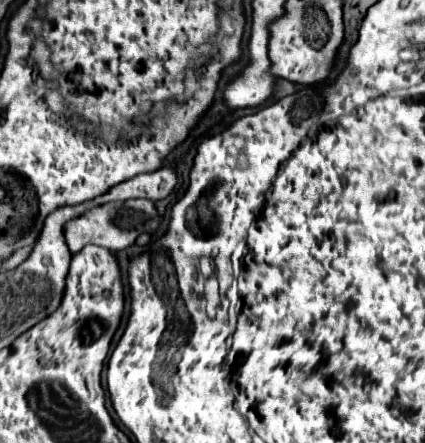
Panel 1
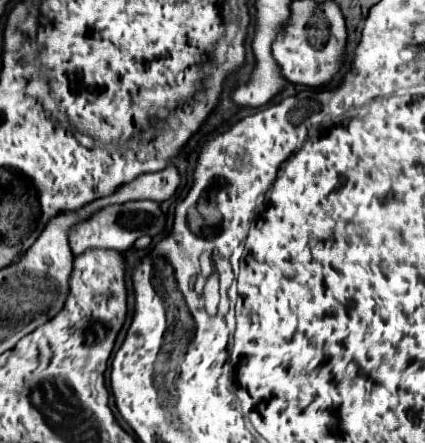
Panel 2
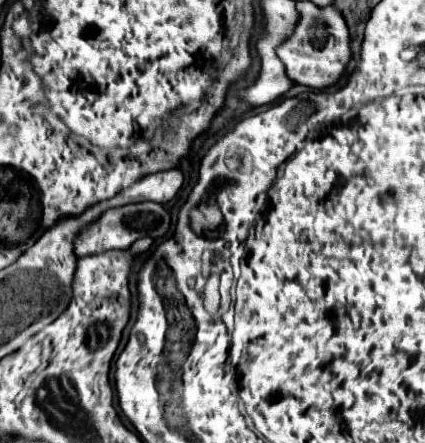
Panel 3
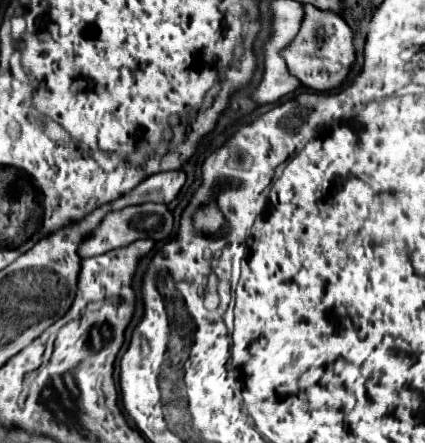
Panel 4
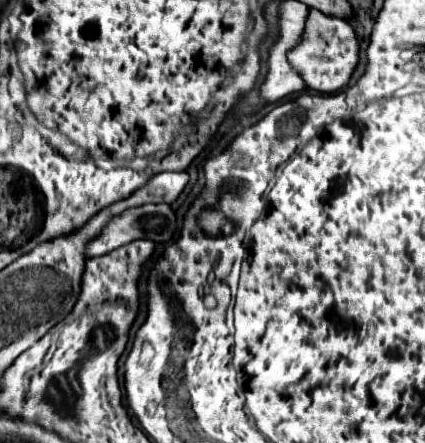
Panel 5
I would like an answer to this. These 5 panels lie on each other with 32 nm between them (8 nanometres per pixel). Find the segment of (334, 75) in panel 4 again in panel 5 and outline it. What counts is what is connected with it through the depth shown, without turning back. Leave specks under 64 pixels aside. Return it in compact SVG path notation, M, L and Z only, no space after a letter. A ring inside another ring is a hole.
M310 8L310 18L306 22L304 40L300 42L300 46L288 52L288 60L300 72L300 76L306 80L306 84L312 90L330 94L330 92L344 88L350 82L360 62L360 42L356 38L356 32L346 20L330 18L322 14L320 10Z

